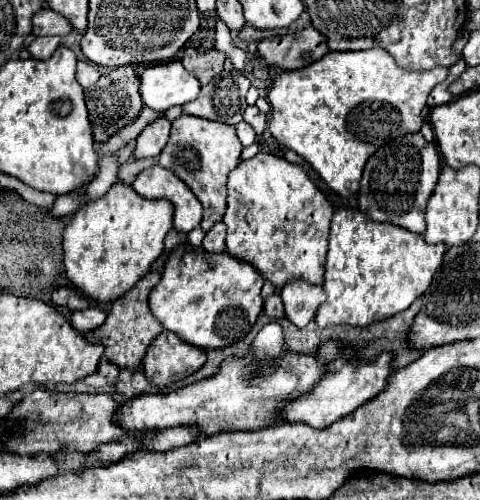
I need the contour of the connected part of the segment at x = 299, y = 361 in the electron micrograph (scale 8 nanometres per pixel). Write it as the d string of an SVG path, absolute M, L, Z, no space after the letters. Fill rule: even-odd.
M277 322L267 324L255 338L253 344L253 354L245 360L227 360L221 366L221 372L217 376L199 380L195 384L183 386L169 390L167 394L141 394L131 400L125 400L117 412L113 414L113 424L121 426L123 430L135 430L135 432L147 432L155 428L165 428L165 426L179 426L179 424L189 424L189 422L205 422L205 434L219 434L219 432L231 432L231 430L259 430L265 426L271 426L279 422L277 418L277 406L281 402L287 402L293 398L293 394L301 394L301 390L309 390L309 386L317 384L321 380L321 368L317 366L317 360L307 354L295 354L285 350L283 346L283 330Z

